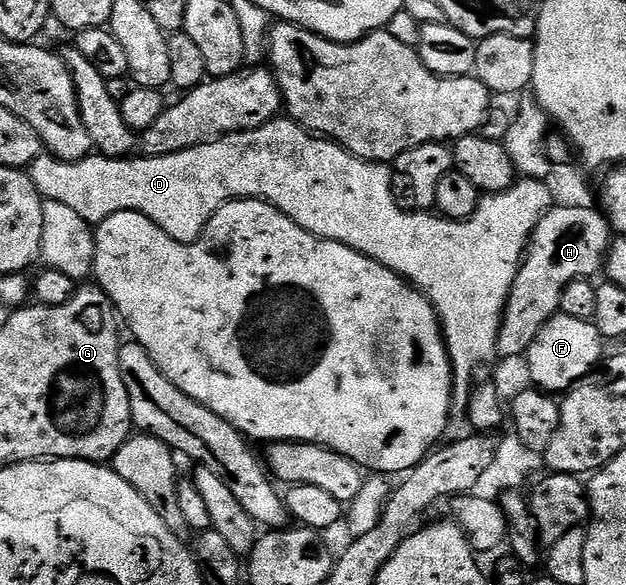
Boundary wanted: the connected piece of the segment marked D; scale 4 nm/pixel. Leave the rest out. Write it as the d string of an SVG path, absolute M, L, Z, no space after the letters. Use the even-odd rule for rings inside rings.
M276 117L252 131L215 137L209 143L199 143L172 155L138 158L124 161L92 153L77 163L67 163L64 159L44 153L31 162L29 174L44 200L69 205L69 209L74 209L89 224L98 225L105 221L105 217L118 211L136 211L149 217L149 221L165 229L165 233L179 243L193 243L203 236L205 225L213 213L232 199L266 199L294 223L301 225L301 229L351 247L419 288L419 292L433 305L439 324L443 326L443 337L455 373L452 404L456 408L466 408L470 404L473 395L471 374L482 363L496 358L503 311L519 272L519 264L523 261L535 226L553 206L546 182L520 178L499 195L484 194L468 219L444 219L438 214L420 213L415 209L402 211L395 204L395 195L391 192L393 171L388 164L358 159L330 139L313 137L312 132L306 131L290 117Z

